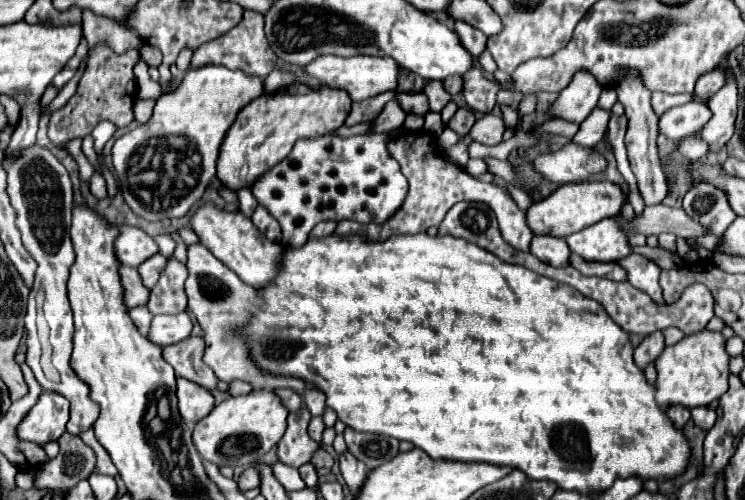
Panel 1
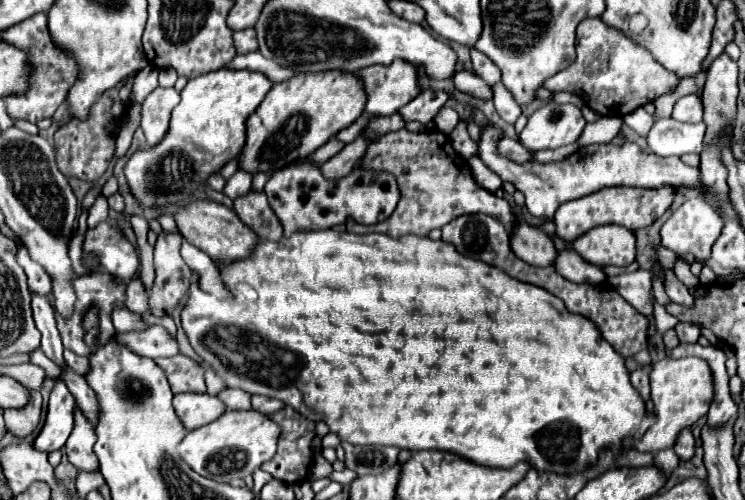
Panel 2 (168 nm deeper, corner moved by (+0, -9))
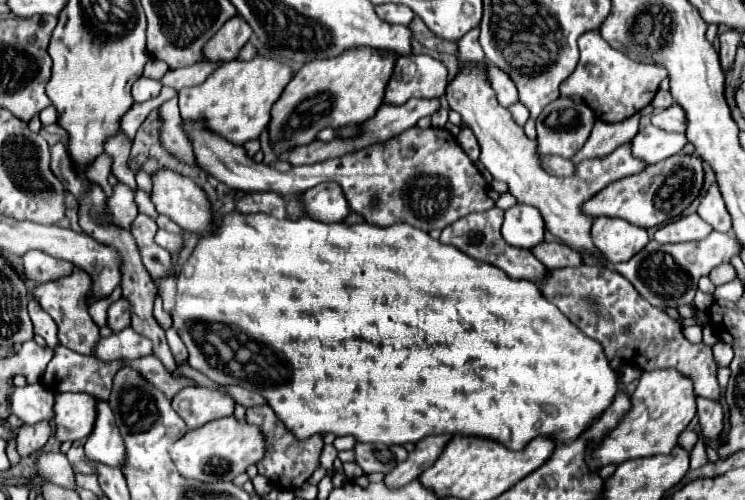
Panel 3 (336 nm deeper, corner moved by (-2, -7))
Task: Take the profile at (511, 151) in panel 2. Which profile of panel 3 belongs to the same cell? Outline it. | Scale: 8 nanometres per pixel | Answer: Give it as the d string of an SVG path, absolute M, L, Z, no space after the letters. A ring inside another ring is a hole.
M540 156L542 160L542 166L552 174L552 176L570 176L574 174L574 162L572 160L566 160L566 158L554 158L554 156Z

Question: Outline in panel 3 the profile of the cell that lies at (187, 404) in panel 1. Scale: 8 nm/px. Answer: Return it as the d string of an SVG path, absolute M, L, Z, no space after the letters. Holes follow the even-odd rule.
M188 386L172 398L172 408L186 422L188 428L200 428L206 422L234 414L236 402L218 390Z

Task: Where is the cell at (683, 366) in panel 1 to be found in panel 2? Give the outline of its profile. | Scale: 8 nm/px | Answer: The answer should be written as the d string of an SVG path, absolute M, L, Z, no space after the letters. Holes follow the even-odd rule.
M664 358L652 366L650 372L650 386L652 386L652 402L656 410L656 426L652 426L640 442L636 442L636 450L640 452L658 452L670 448L678 436L678 432L686 426L692 426L696 420L706 416L714 388L712 388L712 372L708 364L700 358Z

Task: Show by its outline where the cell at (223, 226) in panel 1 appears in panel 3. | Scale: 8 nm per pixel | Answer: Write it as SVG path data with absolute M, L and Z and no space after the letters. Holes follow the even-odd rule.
M156 170L152 174L152 202L158 214L166 214L172 218L180 228L194 232L194 234L210 234L212 232L212 216L210 216L210 202L202 188L198 188L190 178L182 176L176 170Z

